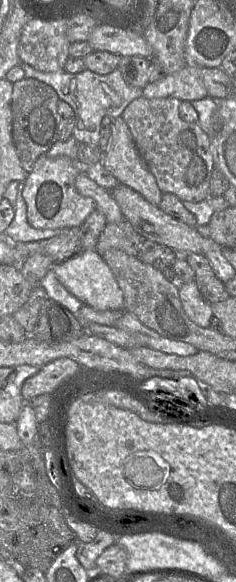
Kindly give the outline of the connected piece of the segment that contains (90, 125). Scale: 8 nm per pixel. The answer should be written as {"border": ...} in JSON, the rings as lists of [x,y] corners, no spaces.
{"border":[[[23,64],[25,78],[35,78],[52,86],[60,100],[67,102],[74,110],[76,123],[73,135],[67,140],[57,141],[47,152],[49,157],[66,156],[77,163],[79,142],[88,145],[99,145],[101,122],[105,116],[117,118],[122,116],[125,108],[136,98],[143,96],[143,88],[128,84],[119,68],[109,74],[100,75],[85,69],[79,73],[65,70],[41,72],[30,65]]]}

